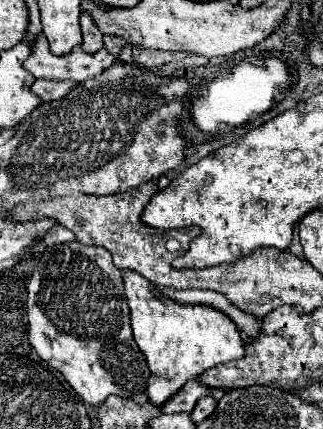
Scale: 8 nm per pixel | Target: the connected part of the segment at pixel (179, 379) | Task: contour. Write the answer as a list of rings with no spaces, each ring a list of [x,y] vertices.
[[[125,271],[125,293],[131,309],[133,337],[151,371],[145,393],[153,405],[161,407],[189,379],[197,379],[207,369],[245,355],[241,333],[225,313],[207,305],[179,305],[161,295],[135,271]]]

